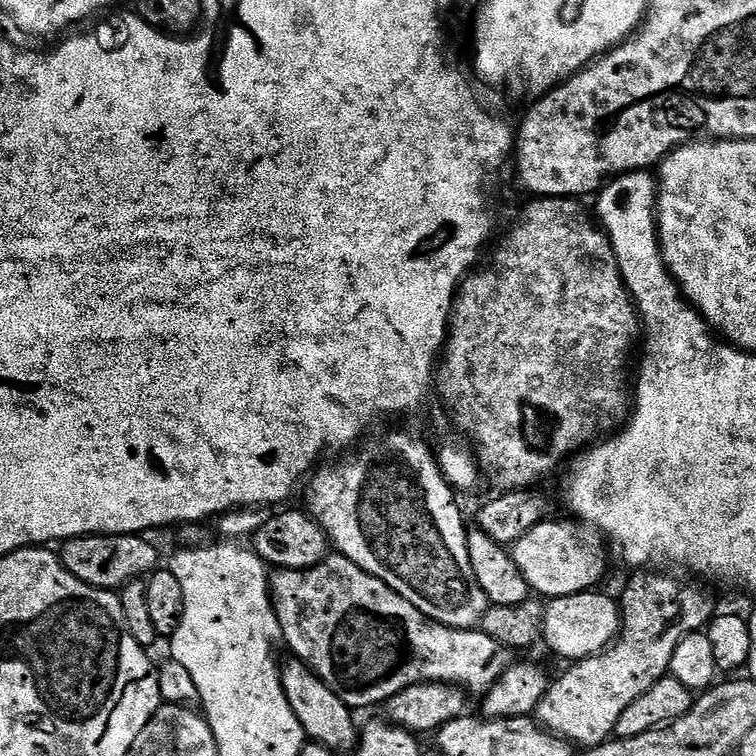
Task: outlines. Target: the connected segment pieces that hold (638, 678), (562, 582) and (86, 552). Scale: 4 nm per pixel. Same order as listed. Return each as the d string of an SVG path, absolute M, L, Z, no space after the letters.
M644 570L633 576L636 577L625 586L624 593L618 596L620 605L618 639L597 656L575 661L571 666L565 667L568 669L557 680L555 677L549 683L548 692L540 699L540 705L536 707L534 713L539 727L581 749L603 744L615 733L618 718L622 718L622 710L626 710L626 706L630 706L634 698L642 698L642 694L646 694L646 690L650 690L654 682L669 675L674 650L678 649L678 644L682 642L684 636L701 631L714 615L711 598L703 596L694 585L675 580L672 577L675 575L665 574L660 570Z
M555 518L543 520L538 526L534 526L534 530L522 534L522 538L518 538L518 542L511 545L510 551L514 562L518 570L522 570L522 578L526 578L529 589L537 597L569 596L595 589L599 585L596 583L603 578L604 571L608 568L607 558L600 552L592 552L591 546L580 537L581 529L575 523L572 524L567 524L564 520L556 521Z
M143 535L134 536L76 536L63 541L58 555L64 568L86 586L119 590L132 580L147 577L157 571L160 552Z

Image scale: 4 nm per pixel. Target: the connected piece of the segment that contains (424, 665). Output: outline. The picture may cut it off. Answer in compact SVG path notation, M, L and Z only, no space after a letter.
M330 554L318 566L306 570L282 568L273 571L270 576L270 587L272 605L280 623L280 635L283 643L288 643L288 648L292 651L289 653L295 659L307 664L316 673L316 677L322 682L326 682L326 686L330 686L330 690L334 690L334 694L338 694L338 698L342 698L342 702L346 702L346 706L353 710L372 708L375 704L383 705L390 698L394 698L394 694L398 694L415 684L450 684L468 694L471 694L471 692L487 694L500 681L502 674L514 660L513 653L509 649L503 648L498 642L494 642L494 638L490 638L490 634L470 628L448 628L445 624L432 620L426 614L422 614L422 610L418 610L413 604L406 602L406 598L402 598L402 594L390 590L390 586L386 586L386 582L374 578L369 572L362 570L354 562L350 562L339 554Z

